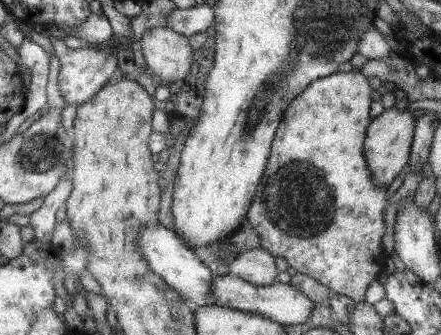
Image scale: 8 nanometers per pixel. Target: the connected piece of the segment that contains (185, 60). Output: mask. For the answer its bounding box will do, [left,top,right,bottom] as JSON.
[140,27,195,85]

